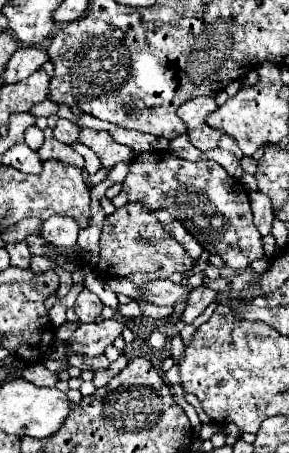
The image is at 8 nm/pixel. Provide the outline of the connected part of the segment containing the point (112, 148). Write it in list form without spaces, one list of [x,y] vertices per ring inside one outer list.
[[[82,129],[80,131],[80,143],[90,147],[98,155],[102,167],[106,167],[106,169],[112,169],[120,161],[128,163],[136,157],[136,153],[128,145],[116,143],[108,131]]]

